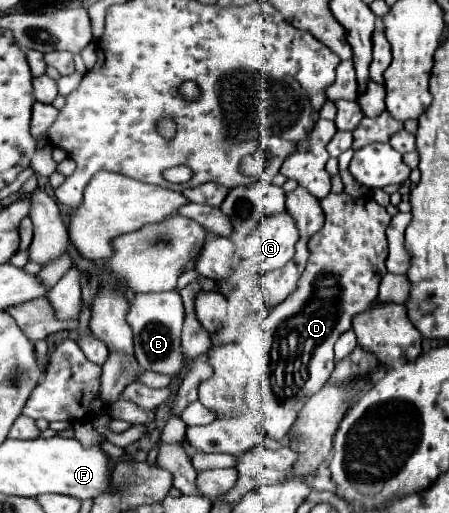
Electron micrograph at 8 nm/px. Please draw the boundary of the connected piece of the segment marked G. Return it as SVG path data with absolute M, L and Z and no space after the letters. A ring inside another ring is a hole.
M282 211L282 215L272 215L268 219L264 219L264 223L260 223L260 227L256 227L256 231L252 231L252 235L248 235L242 243L242 247L238 249L236 257L238 257L238 265L236 265L236 273L234 277L230 277L230 285L234 285L238 279L246 277L246 275L256 275L260 271L274 271L274 269L282 269L294 255L294 245L298 243L300 233L296 223L292 221L292 215L288 215L286 211Z

